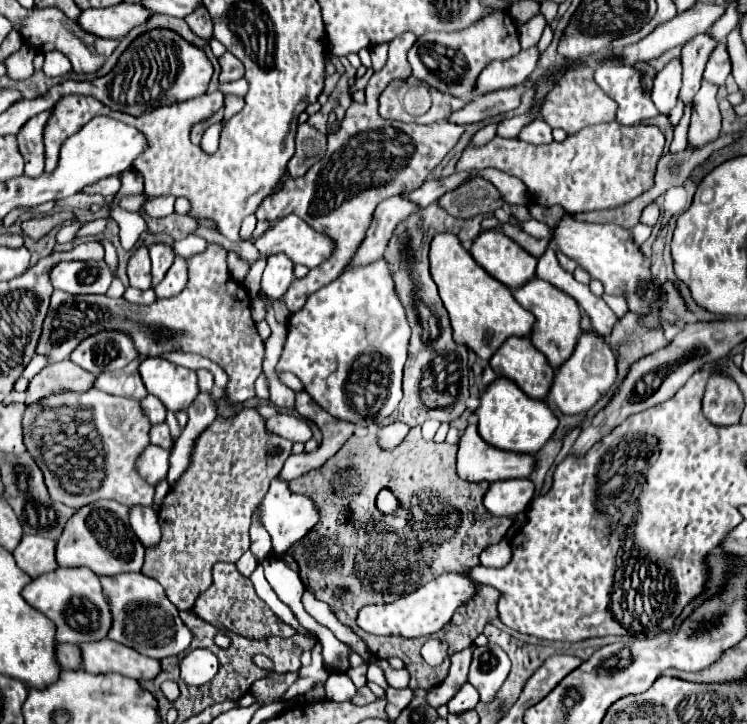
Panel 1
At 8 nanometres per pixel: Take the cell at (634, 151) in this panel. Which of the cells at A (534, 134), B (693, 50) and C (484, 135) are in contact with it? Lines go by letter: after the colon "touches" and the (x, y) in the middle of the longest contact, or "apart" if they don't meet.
A: touches (533, 142)
B: apart
C: touches (482, 145)

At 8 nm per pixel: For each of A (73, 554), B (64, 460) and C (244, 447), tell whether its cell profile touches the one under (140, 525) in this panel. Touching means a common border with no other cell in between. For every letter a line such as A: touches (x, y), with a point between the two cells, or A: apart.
A: touches (133, 529)
B: touches (141, 505)
C: touches (160, 531)

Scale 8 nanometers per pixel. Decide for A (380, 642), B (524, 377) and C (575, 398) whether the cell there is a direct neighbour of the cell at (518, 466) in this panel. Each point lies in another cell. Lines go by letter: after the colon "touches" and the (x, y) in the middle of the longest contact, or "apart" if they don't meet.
A: touches (462, 477)
B: apart
C: apart

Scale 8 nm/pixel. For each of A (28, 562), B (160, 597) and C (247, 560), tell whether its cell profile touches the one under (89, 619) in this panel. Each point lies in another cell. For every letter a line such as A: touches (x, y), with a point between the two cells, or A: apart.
A: touches (46, 573)
B: touches (109, 603)
C: apart

